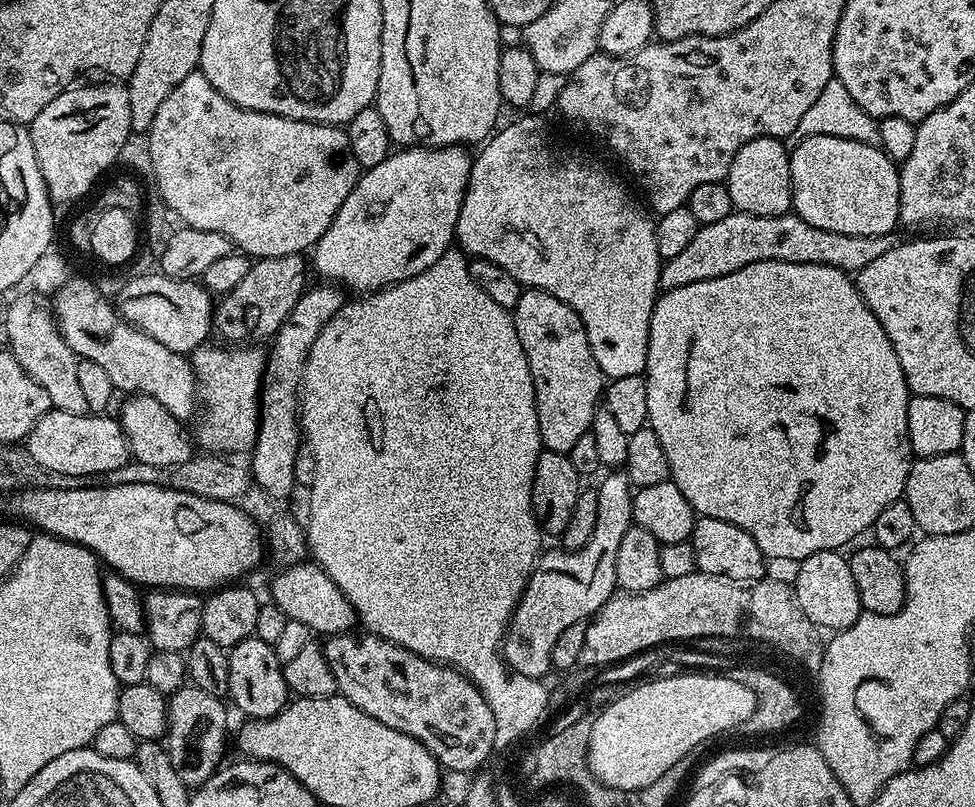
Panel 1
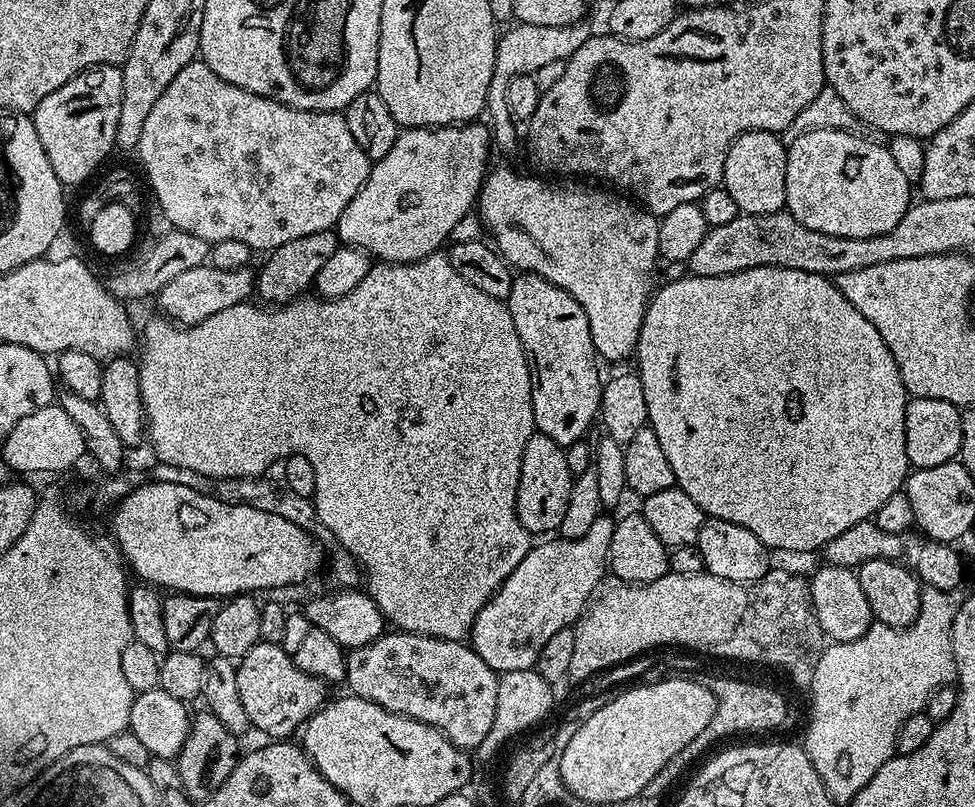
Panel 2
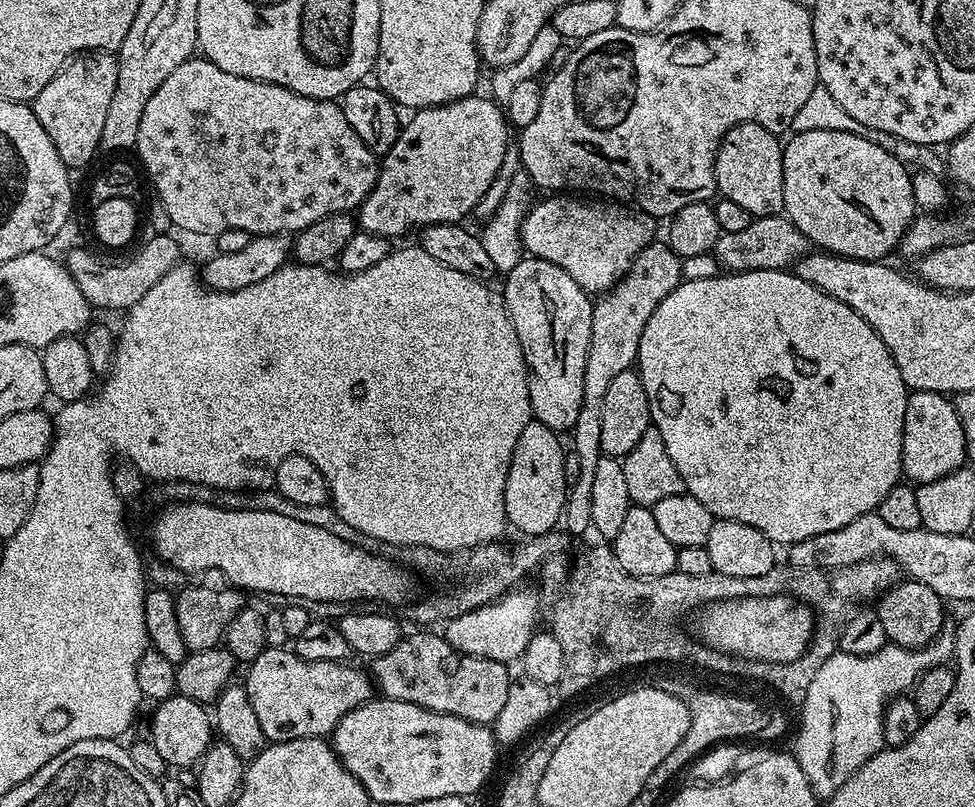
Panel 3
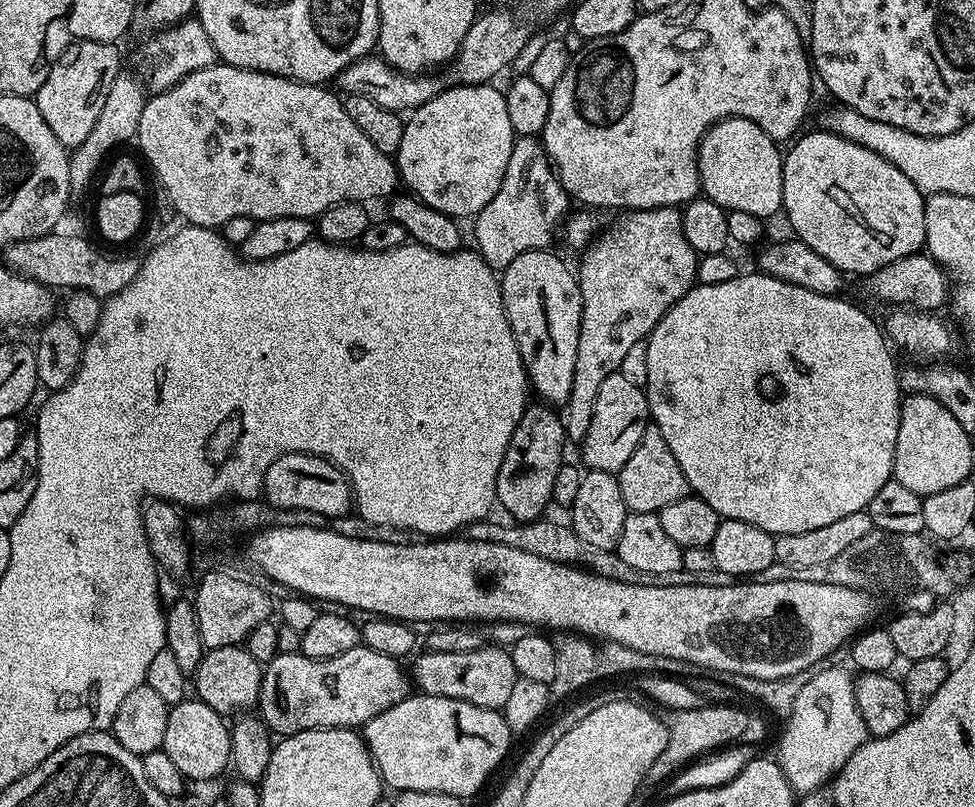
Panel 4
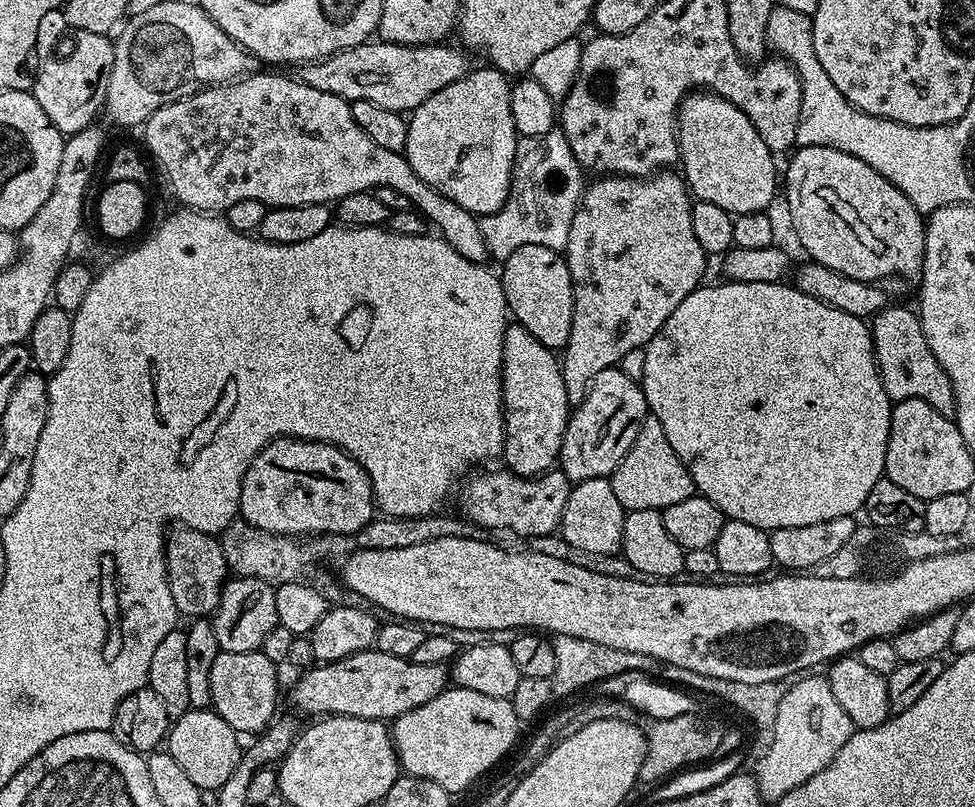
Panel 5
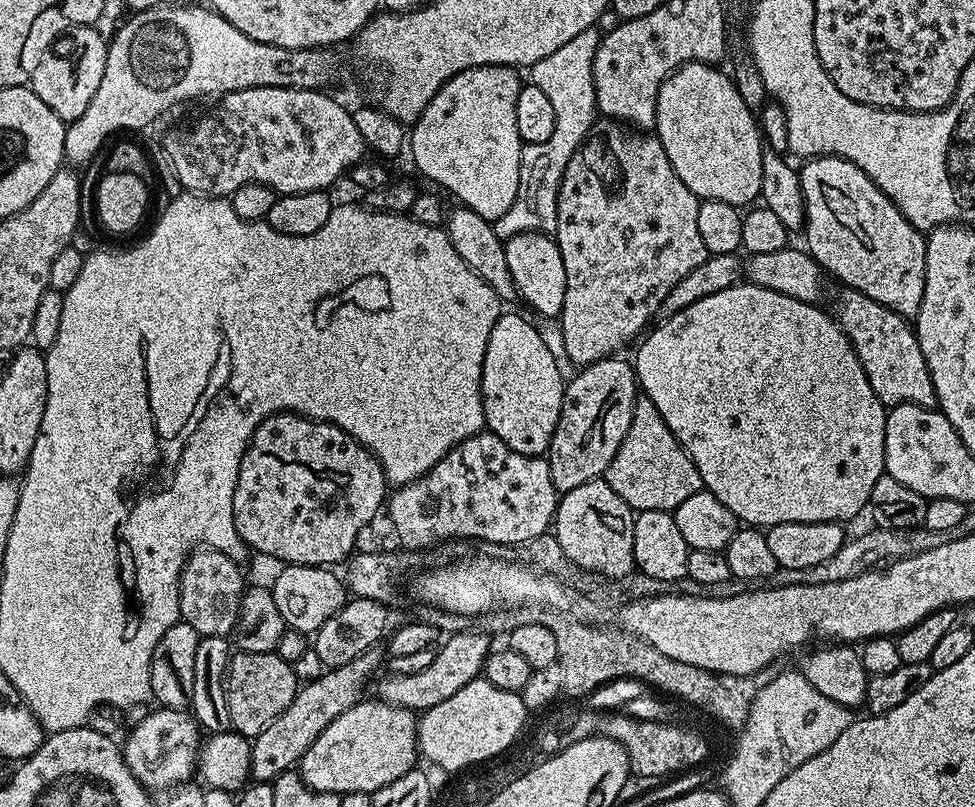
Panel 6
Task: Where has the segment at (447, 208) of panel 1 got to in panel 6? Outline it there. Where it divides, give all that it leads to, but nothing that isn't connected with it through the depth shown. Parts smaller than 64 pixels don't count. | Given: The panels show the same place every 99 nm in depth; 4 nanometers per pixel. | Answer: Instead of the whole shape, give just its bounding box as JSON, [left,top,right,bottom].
[410,64,522,221]

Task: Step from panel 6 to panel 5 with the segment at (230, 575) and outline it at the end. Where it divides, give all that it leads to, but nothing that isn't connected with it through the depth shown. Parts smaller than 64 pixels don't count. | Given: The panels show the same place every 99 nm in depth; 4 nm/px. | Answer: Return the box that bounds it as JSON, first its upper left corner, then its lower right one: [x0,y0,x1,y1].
[164,523,230,618]

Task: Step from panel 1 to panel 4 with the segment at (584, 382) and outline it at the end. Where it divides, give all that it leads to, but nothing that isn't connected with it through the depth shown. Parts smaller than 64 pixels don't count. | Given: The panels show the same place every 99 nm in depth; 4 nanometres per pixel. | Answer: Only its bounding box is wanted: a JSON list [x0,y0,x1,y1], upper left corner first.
[499,248,582,406]

